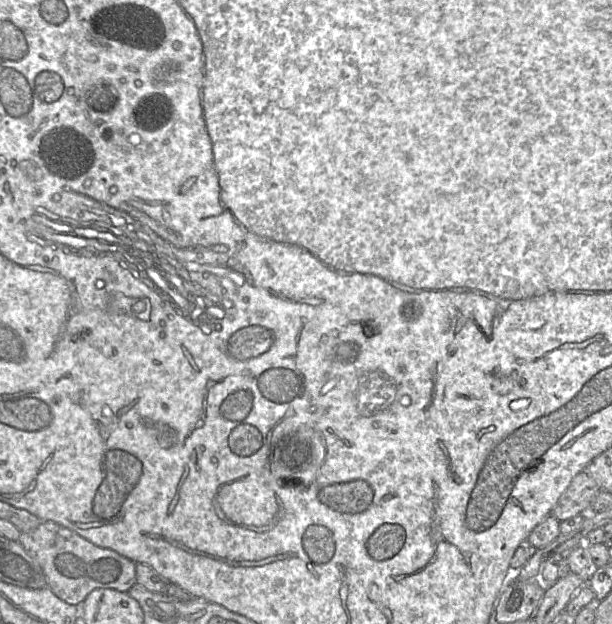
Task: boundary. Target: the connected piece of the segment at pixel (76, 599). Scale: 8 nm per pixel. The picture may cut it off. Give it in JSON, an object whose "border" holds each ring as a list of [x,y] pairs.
{"border":[[[41,522],[35,529],[21,533],[18,542],[40,565],[51,591],[68,604],[81,606],[87,595],[95,589],[127,592],[137,583],[136,563],[111,549],[94,545],[55,522]]]}

